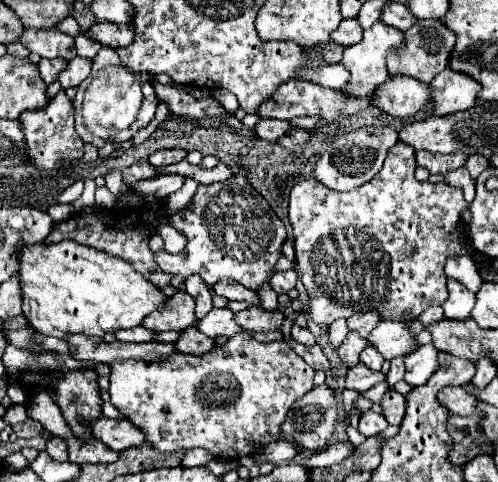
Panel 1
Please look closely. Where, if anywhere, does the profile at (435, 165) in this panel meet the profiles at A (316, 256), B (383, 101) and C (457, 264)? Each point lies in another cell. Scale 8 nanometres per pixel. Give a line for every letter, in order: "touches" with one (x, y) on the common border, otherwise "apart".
A: touches (416, 159)
B: apart
C: apart

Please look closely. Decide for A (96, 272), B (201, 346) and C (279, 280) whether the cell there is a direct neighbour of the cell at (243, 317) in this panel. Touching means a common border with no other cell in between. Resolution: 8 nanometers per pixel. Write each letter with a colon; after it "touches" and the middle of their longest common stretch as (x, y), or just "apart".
A: apart
B: apart
C: apart

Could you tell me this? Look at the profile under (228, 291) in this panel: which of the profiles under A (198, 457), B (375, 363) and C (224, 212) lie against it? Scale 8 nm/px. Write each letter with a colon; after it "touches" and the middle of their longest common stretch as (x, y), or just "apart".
A: apart
B: apart
C: touches (238, 282)

